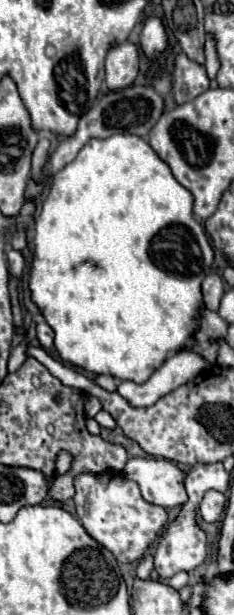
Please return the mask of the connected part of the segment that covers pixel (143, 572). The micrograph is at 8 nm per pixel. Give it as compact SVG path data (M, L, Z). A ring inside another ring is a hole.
M146 553L146 555L140 559L136 573L138 573L138 577L148 579L148 577L152 575L152 569L154 569L154 565L152 565L152 555L150 555L150 553Z

